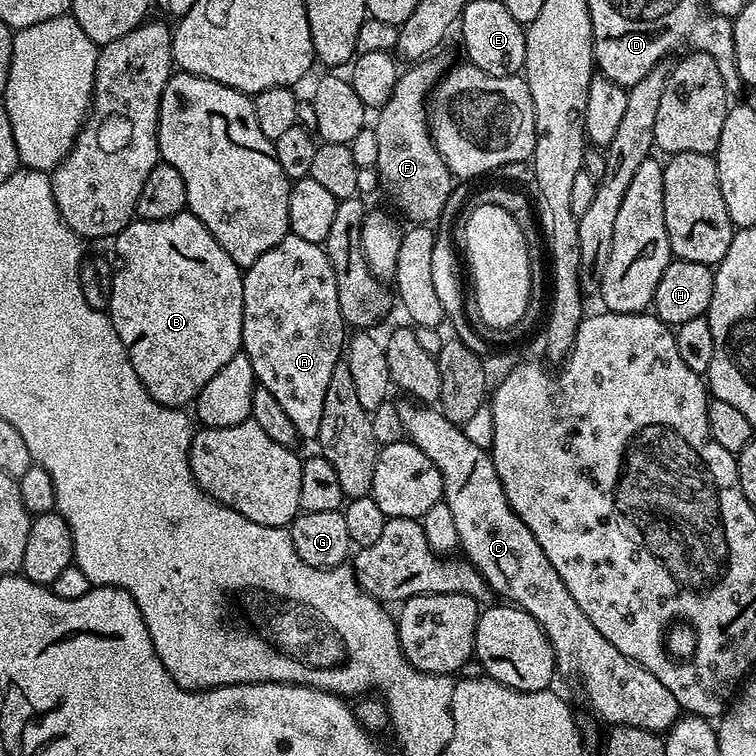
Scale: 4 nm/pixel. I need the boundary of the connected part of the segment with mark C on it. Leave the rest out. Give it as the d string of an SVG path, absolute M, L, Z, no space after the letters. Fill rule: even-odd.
M408 398L401 401L396 408L396 416L404 427L403 435L411 444L418 446L418 450L422 450L422 454L426 454L426 458L430 458L430 462L434 462L434 466L440 471L444 487L442 500L450 506L450 514L454 518L454 527L458 529L460 539L458 548L468 563L480 571L495 595L497 592L509 605L521 608L523 612L530 614L530 618L539 622L540 629L545 632L552 644L557 673L561 677L577 676L580 679L580 688L584 691L589 706L608 723L608 726L638 726L642 730L650 730L657 734L667 733L682 715L678 698L674 698L674 694L666 690L666 686L662 686L662 682L658 682L658 678L654 678L650 670L638 666L638 662L626 658L622 650L610 646L610 642L606 642L606 638L598 634L594 622L590 622L590 618L582 614L578 602L574 602L570 590L566 590L558 570L554 570L550 558L546 558L542 546L538 546L538 538L534 538L526 522L522 522L522 518L514 514L502 490L498 472L494 470L491 455L485 449L474 446L474 442L466 438L463 427L447 420L439 407L417 406Z

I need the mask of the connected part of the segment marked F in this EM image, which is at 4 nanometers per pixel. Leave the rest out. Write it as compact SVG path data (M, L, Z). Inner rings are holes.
M432 54L405 67L394 86L394 94L375 113L374 127L378 134L377 174L383 191L392 195L392 200L404 211L403 219L416 226L428 226L439 221L443 207L453 199L454 177L446 166L442 154L432 140L428 123L430 97L437 84L444 79L446 67Z

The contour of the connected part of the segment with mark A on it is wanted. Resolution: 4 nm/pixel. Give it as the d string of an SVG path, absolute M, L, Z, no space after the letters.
M291 234L284 236L278 246L266 250L243 273L244 278L244 321L242 322L242 352L248 357L250 366L256 375L256 382L259 387L270 390L274 394L274 399L282 410L286 410L286 415L290 422L294 422L294 430L301 441L316 440L318 430L322 426L322 402L326 402L326 386L330 382L330 373L334 370L336 364L341 363L342 353L346 347L346 325L342 318L342 310L338 310L338 282L334 282L334 266L330 266L330 258L327 251L321 245L314 242L306 242L306 238L298 238Z

